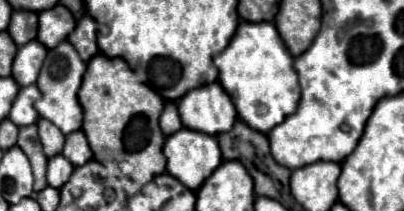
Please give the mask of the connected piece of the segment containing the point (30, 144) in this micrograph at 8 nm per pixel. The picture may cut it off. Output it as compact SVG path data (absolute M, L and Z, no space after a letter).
M36 125L20 127L20 135L18 135L18 143L16 145L30 159L32 173L34 173L34 191L42 191L48 185L46 183L46 163L48 163L48 157L42 151L42 143L40 143L40 137L38 137L38 127Z

